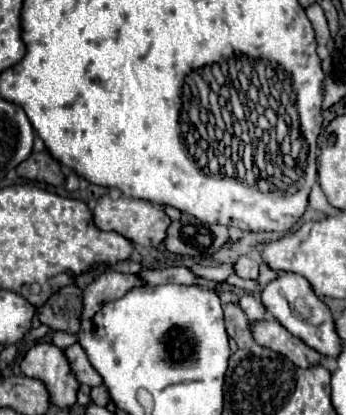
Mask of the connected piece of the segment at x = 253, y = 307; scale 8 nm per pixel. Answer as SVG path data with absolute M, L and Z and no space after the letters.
M247 293L247 295L241 297L241 309L245 311L245 315L247 315L249 321L263 319L263 315L265 315L265 307L263 307L263 303L259 301L257 295L251 295L251 293Z

